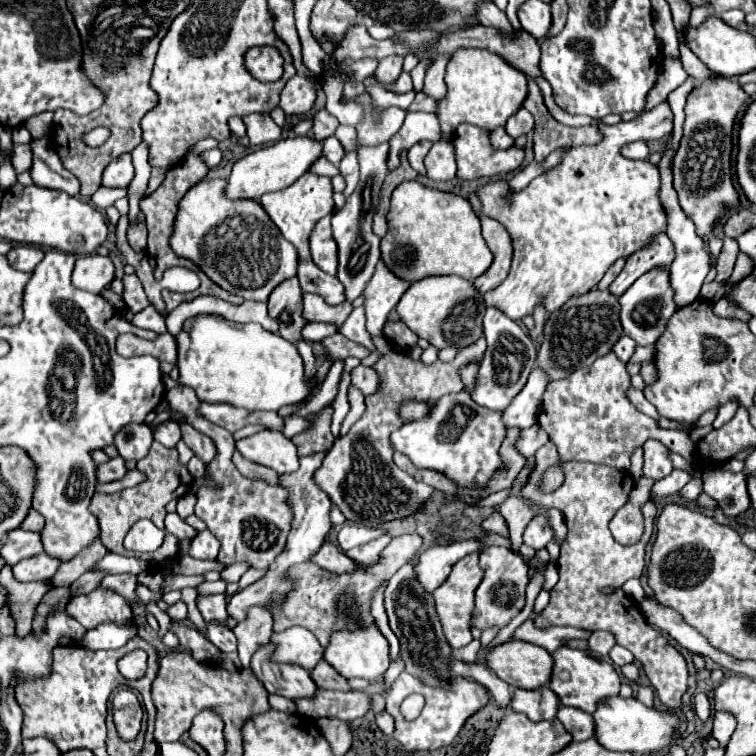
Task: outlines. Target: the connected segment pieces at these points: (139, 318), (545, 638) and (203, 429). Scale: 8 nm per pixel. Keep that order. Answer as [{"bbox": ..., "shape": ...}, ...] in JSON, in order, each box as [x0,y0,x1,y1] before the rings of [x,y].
[{"bbox":[132,305,166,333],"shape":[[[148,305],[144,311],[138,311],[132,319],[132,323],[136,327],[142,327],[142,329],[150,329],[150,331],[156,331],[156,333],[166,333],[166,323],[164,323],[164,317],[152,307]]]},{"bbox":[514,619,592,653],"shape":[[[532,619],[524,621],[514,637],[522,639],[522,641],[530,641],[534,645],[542,645],[546,647],[550,653],[564,647],[570,639],[588,639],[592,633],[590,631],[580,631],[580,629],[572,629],[572,627],[550,627],[550,629],[538,629],[532,627]]]},{"bbox":[166,385,292,569],"shape":[[[176,385],[166,393],[166,401],[174,411],[180,411],[186,421],[198,429],[200,433],[208,435],[216,445],[216,459],[208,463],[208,477],[214,481],[214,489],[210,485],[200,485],[196,489],[196,509],[194,513],[206,521],[210,533],[220,541],[220,553],[218,561],[222,565],[232,563],[248,563],[252,569],[266,569],[274,563],[274,559],[280,555],[280,551],[286,545],[286,535],[290,531],[292,511],[286,505],[286,491],[282,487],[264,483],[262,479],[248,479],[236,471],[232,463],[234,453],[234,437],[230,431],[206,421],[200,413],[200,399],[196,393],[186,385]]]}]

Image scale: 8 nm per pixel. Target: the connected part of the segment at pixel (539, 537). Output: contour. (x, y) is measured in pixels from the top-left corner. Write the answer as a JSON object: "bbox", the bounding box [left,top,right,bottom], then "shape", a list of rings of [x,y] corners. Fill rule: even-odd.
{"bbox":[524,513,554,549],"shape":[[[538,513],[526,527],[524,531],[524,543],[534,547],[534,549],[542,549],[546,547],[546,543],[554,537],[552,527],[548,525],[548,517],[546,513]]]}

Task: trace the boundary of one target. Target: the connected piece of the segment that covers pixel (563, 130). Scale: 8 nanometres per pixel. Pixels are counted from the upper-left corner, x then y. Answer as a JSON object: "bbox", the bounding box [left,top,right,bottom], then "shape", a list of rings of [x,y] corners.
{"bbox":[524,83,602,161],"shape":[[[528,83],[530,91],[524,101],[524,107],[534,115],[534,159],[544,161],[554,149],[576,147],[576,145],[594,145],[600,143],[602,135],[596,125],[590,127],[566,127],[558,123],[542,101],[542,93],[536,83]]]}

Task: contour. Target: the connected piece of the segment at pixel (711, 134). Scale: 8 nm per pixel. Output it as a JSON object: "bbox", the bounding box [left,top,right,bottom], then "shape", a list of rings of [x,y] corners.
{"bbox":[674,75,748,237],"shape":[[[714,75],[708,81],[696,85],[686,99],[686,121],[684,121],[684,135],[680,139],[680,147],[674,157],[674,189],[680,197],[680,207],[684,213],[694,221],[696,231],[700,237],[710,233],[716,221],[728,211],[738,209],[740,197],[732,185],[732,129],[736,123],[736,115],[748,103],[748,95],[742,91],[742,85],[736,79],[728,79],[722,75]]]}

